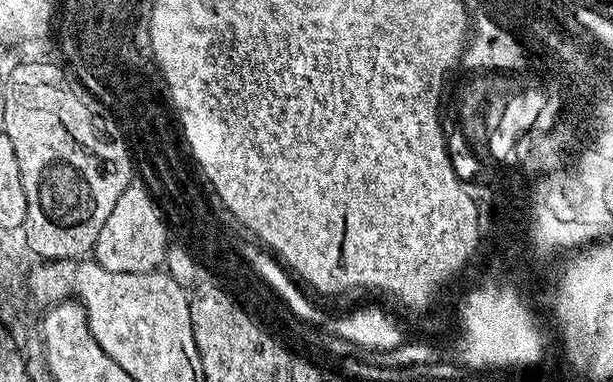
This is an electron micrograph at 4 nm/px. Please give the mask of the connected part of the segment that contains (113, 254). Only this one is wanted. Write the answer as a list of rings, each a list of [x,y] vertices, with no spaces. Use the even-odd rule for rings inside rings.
[[[134,183],[123,191],[123,195],[119,195],[119,203],[115,203],[107,223],[103,223],[103,231],[99,231],[92,256],[107,271],[151,273],[165,264],[165,254],[171,244],[169,233],[170,226],[154,201],[152,192],[144,184]]]

